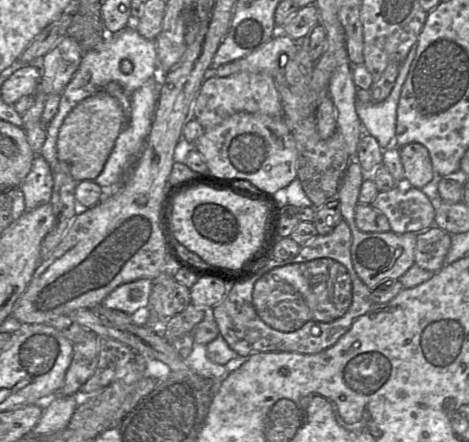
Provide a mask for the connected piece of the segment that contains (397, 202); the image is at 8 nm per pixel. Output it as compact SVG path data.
M397 184L388 191L379 191L372 203L389 221L392 232L420 233L435 223L435 209L431 200L419 188Z

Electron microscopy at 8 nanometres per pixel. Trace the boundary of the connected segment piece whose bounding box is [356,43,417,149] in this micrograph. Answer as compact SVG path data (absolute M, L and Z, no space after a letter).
M417 43L409 51L401 65L399 74L390 95L380 103L360 102L356 99L356 112L366 127L366 133L373 136L382 149L389 147L390 140L396 134L397 109L402 87L416 55Z

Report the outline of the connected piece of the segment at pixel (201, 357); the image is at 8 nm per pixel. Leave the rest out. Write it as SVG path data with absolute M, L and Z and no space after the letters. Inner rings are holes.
M194 343L191 353L184 360L188 367L200 377L220 383L229 373L240 367L247 360L247 357L239 356L226 364L216 364L208 359L205 344Z

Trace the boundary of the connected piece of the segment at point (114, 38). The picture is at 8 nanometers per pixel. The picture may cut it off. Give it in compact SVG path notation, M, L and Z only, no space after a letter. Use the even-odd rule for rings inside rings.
M132 20L131 23L120 32L105 34L105 39L99 45L97 45L95 48L93 48L90 51L84 52L81 57L81 61L78 69L73 74L71 80L69 81L69 83L64 88L63 92L61 93L57 112L53 117L53 119L51 120L51 122L46 126L45 142L41 147L40 151L36 154L36 155L41 155L47 161L52 172L53 172L53 167L57 162L56 143L57 143L59 129L65 117L67 116L67 114L79 102L93 95L97 91L102 90L103 87L110 82L118 83L126 93L128 93L129 95L132 95L136 89L141 87L145 82L153 78L156 74L159 74L156 42L155 40L146 39L143 36L141 36L139 32L135 29L134 25L132 24L133 21L134 20ZM122 60L129 60L132 63L132 70L129 73L124 73L121 71L120 64Z

